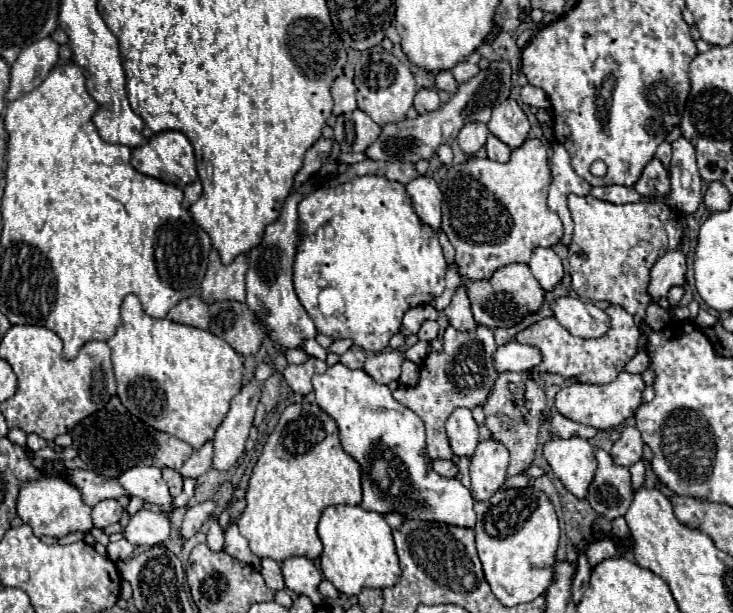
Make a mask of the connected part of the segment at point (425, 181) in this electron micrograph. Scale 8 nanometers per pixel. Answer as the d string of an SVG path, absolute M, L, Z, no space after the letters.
M418 176L416 180L412 180L406 186L412 202L414 202L414 210L418 214L418 218L428 224L432 230L440 230L440 202L442 202L442 192L438 188L438 184L432 178L426 176Z

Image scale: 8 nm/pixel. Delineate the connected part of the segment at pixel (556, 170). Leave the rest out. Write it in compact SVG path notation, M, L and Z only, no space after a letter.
M554 144L554 156L550 160L550 168L552 168L552 184L550 184L550 194L548 194L548 206L564 222L562 242L568 246L574 224L572 224L572 218L570 218L570 212L566 206L566 196L570 192L574 192L578 196L586 196L586 194L590 194L592 186L574 172L574 168L570 164L570 154L562 144Z

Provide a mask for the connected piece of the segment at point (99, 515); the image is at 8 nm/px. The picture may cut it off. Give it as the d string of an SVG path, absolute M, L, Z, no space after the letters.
M102 500L102 502L98 502L94 506L94 510L92 510L94 526L96 528L106 528L106 526L118 522L120 516L122 516L122 510L124 508L120 506L118 500Z

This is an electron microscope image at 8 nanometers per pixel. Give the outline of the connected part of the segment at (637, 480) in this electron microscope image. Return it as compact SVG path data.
M636 462L630 468L630 474L632 474L632 490L638 490L644 484L644 462Z

